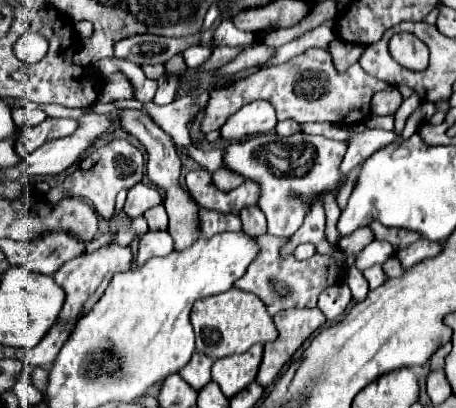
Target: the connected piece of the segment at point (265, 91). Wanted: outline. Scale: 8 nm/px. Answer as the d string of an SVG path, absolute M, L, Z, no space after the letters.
M309 48L285 64L261 68L251 76L223 88L211 88L201 120L201 132L207 134L211 130L219 130L231 114L255 100L271 102L277 112L277 122L337 122L343 126L353 126L369 116L371 96L379 90L385 90L387 86L387 82L367 76L359 64L353 64L343 74L337 74L325 48Z

